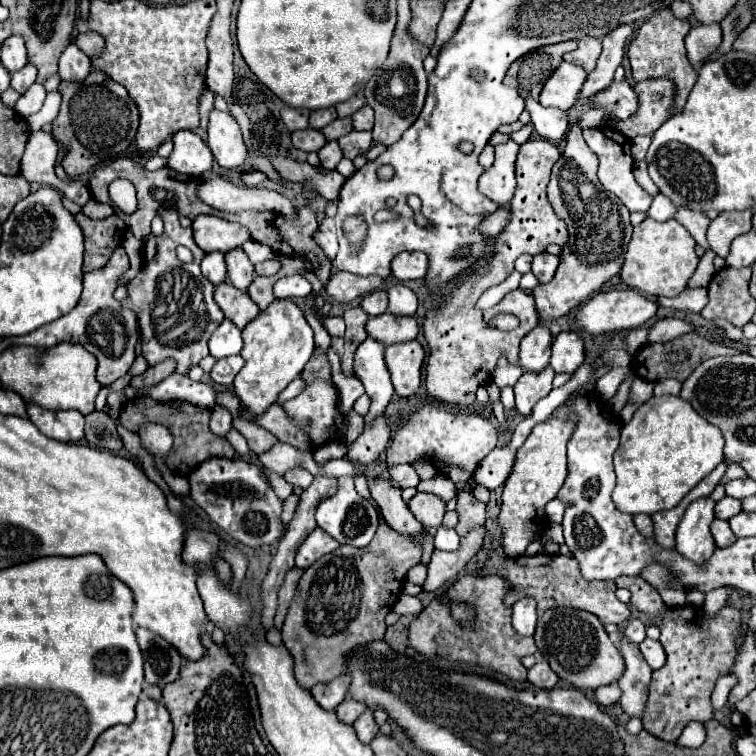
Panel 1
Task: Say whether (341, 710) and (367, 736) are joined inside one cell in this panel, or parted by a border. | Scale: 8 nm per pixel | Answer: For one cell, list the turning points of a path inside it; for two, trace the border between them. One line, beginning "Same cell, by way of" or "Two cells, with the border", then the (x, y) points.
Two cells, with the border (353, 725), (358, 720), (358, 717), (360, 717), (360, 715), (362, 715), (362, 713), (364, 713), (364, 711), (366, 711), (366, 709), (369, 708)

